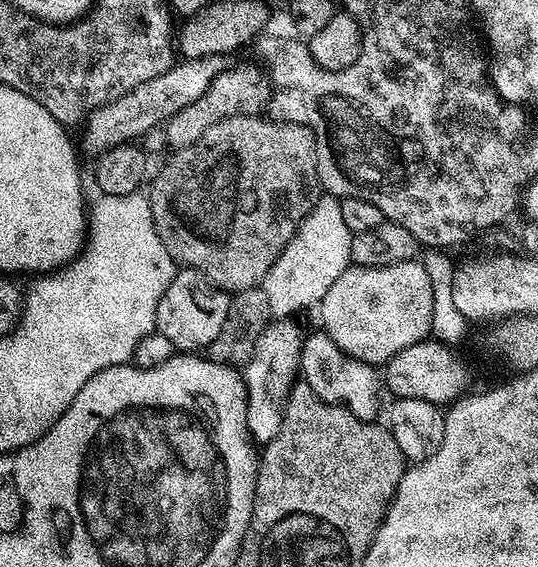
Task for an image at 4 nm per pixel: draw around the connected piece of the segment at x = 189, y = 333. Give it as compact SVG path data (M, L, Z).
M181 267L173 276L171 285L167 285L167 293L159 301L157 310L156 334L167 337L171 345L181 353L201 353L219 337L219 329L223 329L223 321L227 321L230 292L216 287L212 278L196 271L194 267Z

